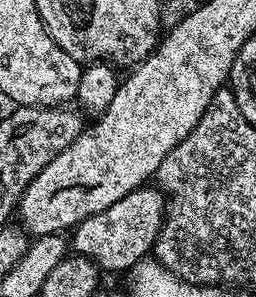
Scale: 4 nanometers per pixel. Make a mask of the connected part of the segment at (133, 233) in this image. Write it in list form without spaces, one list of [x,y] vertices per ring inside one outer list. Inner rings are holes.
[[[140,187],[129,195],[117,199],[113,207],[98,213],[74,226],[72,248],[80,257],[89,257],[102,270],[123,269],[129,271],[138,261],[144,260],[154,250],[155,242],[163,229],[165,207],[163,211],[163,197],[151,187]]]

